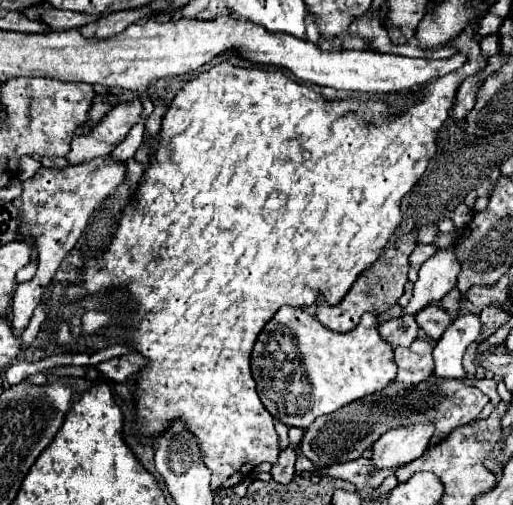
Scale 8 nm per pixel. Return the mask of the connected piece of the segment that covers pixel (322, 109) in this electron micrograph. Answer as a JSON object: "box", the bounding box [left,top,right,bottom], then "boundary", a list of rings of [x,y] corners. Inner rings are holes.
{"box":[67,17,487,489],"boundary":[[[473,17],[467,25],[465,31],[461,31],[457,37],[453,37],[447,47],[455,47],[459,53],[467,57],[465,65],[451,71],[443,79],[437,79],[433,83],[427,83],[419,95],[411,99],[411,103],[397,111],[393,109],[385,99],[371,101],[371,99],[335,99],[329,101],[321,93],[315,93],[311,87],[301,85],[289,77],[285,77],[283,71],[265,71],[265,69],[255,69],[255,67],[235,67],[229,61],[221,61],[209,71],[199,73],[195,79],[187,81],[183,89],[175,95],[175,99],[169,105],[169,111],[163,117],[163,125],[159,131],[159,143],[157,143],[157,153],[151,159],[149,167],[145,169],[145,175],[139,183],[137,195],[133,197],[133,203],[125,207],[119,229],[105,251],[103,259],[93,259],[85,265],[85,277],[81,287],[69,287],[67,297],[75,299],[83,293],[99,293],[105,287],[113,283],[125,285],[137,301],[137,315],[131,321],[131,327],[135,329],[131,339],[133,347],[147,357],[151,363],[143,367],[137,375],[137,391],[135,403],[137,403],[137,431],[143,443],[149,439],[157,439],[159,433],[163,433],[173,419],[183,419],[185,425],[189,427],[191,433],[201,443],[203,459],[205,465],[213,471],[211,475],[211,489],[231,489],[239,481],[243,481],[255,465],[261,461],[277,463],[279,459],[279,435],[275,431],[275,419],[271,413],[263,407],[255,383],[251,377],[251,367],[249,367],[249,357],[253,343],[265,323],[277,313],[279,307],[291,305],[291,307],[309,307],[317,301],[317,293],[321,291],[329,303],[341,301],[341,297],[349,291],[349,287],[355,283],[357,275],[371,267],[381,251],[385,249],[389,237],[393,235],[395,227],[401,223],[401,199],[405,197],[407,191],[413,189],[413,185],[419,181],[423,171],[427,169],[429,159],[437,151],[437,133],[443,125],[443,121],[449,117],[449,109],[455,103],[455,93],[461,85],[461,81],[477,71],[481,71],[487,65],[487,57],[481,53],[481,39],[477,37],[477,29],[483,17]]]}

